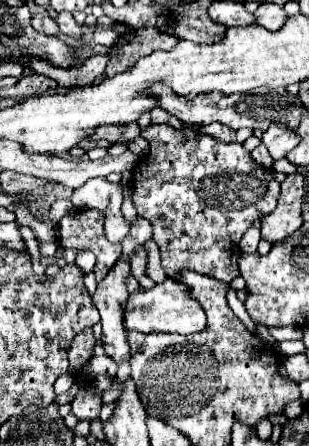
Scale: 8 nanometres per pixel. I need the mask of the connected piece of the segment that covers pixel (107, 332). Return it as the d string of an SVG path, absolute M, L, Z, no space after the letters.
M120 259L106 275L106 279L98 283L96 293L92 295L94 305L98 307L98 313L100 313L104 349L116 363L130 361L126 329L122 327L122 299L126 299L128 295L124 277L128 273L130 273L130 265L124 259Z

